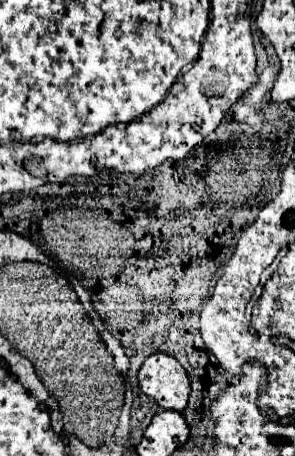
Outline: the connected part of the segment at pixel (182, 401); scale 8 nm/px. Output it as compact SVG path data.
M153 353L139 371L141 391L155 399L163 409L185 411L191 393L191 381L175 357Z

